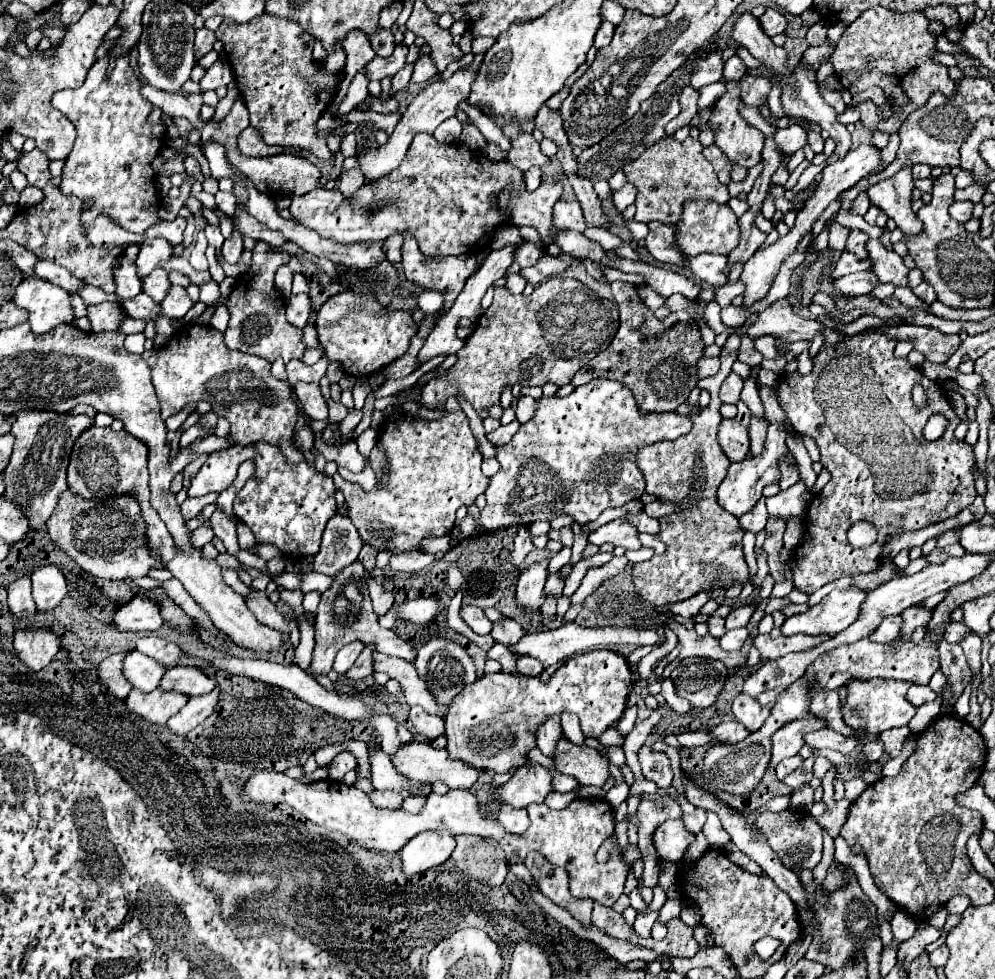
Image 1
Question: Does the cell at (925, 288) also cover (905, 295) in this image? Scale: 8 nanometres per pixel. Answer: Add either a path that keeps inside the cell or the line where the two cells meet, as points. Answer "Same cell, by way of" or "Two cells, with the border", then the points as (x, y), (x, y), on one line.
Two cells, with the border (913, 289), (914, 294), (916, 294), (916, 296), (918, 296), (918, 298), (920, 298), (921, 301), (924, 301), (926, 302), (926, 304), (929, 305)

